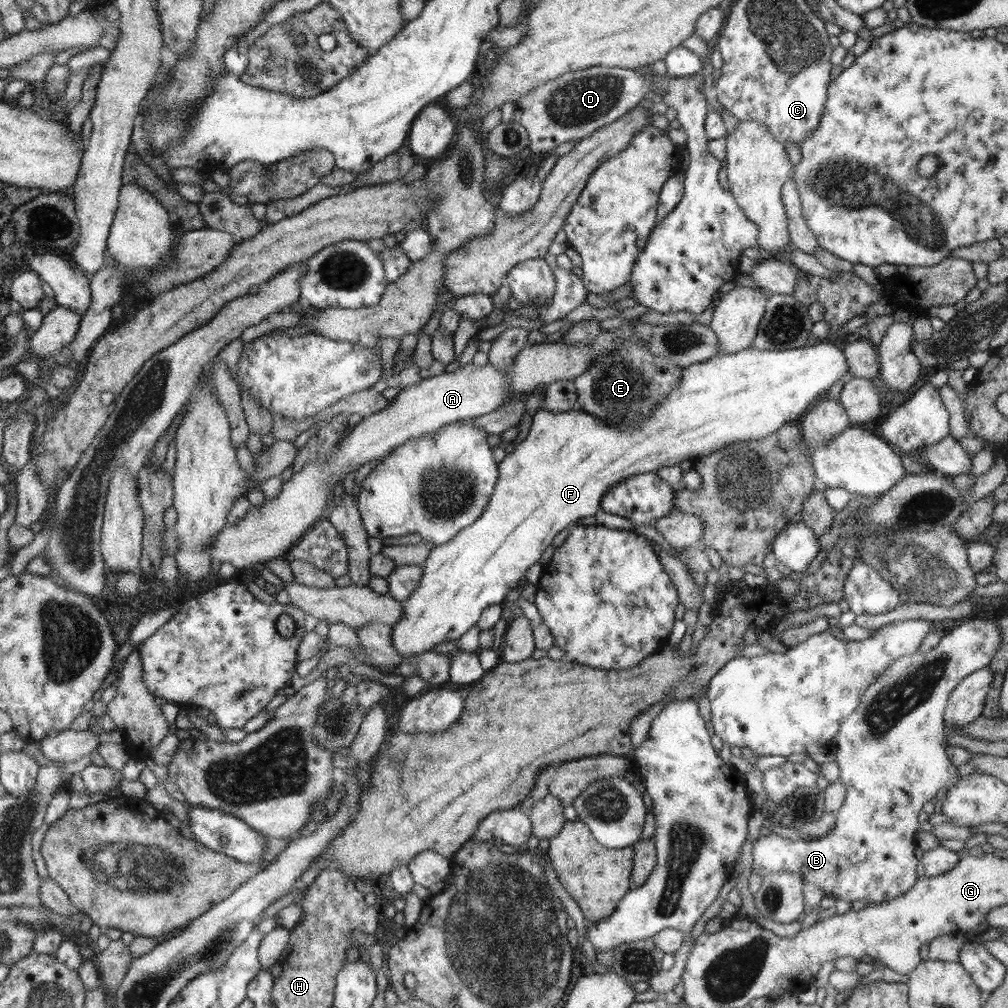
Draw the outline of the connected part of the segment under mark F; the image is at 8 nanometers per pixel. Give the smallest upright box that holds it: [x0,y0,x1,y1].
[391,340,852,661]

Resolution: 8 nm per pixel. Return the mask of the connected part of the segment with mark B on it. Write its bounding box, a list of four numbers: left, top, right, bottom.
[753,619,1002,905]

